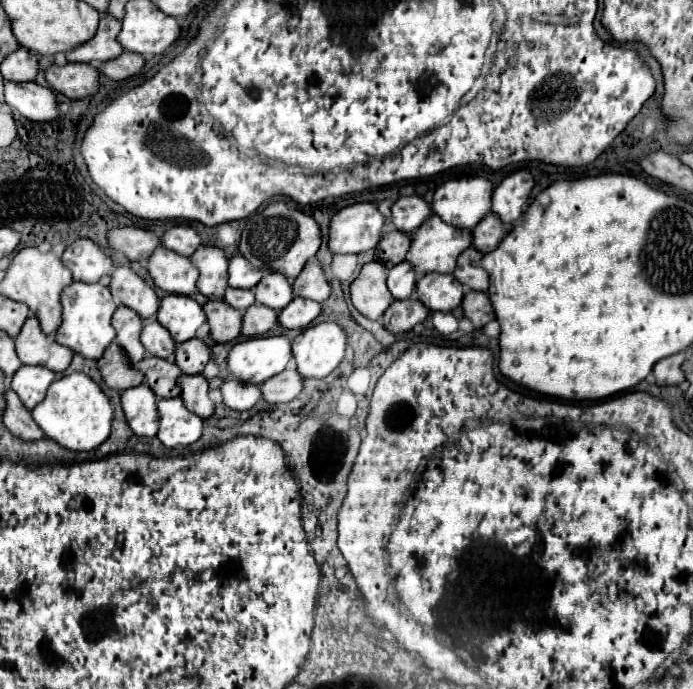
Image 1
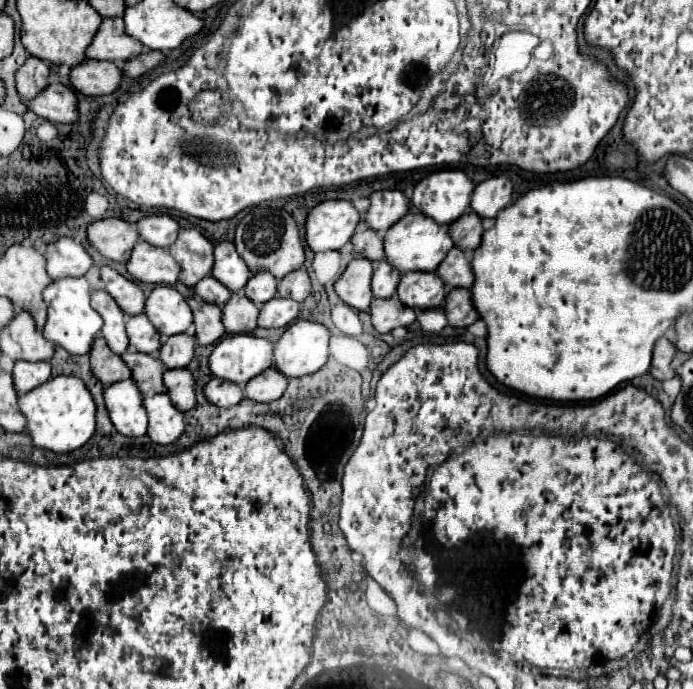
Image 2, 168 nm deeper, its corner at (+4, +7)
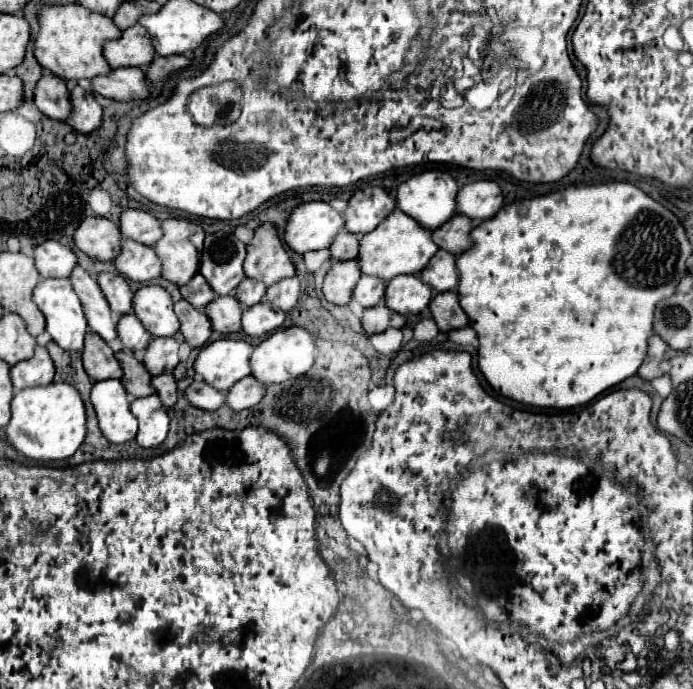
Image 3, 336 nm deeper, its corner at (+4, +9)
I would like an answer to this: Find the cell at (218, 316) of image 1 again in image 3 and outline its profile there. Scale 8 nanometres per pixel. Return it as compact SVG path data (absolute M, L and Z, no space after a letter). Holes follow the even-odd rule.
M186 300L176 302L174 312L180 318L180 334L184 342L188 342L192 348L204 346L212 334L212 324L206 314L192 308Z

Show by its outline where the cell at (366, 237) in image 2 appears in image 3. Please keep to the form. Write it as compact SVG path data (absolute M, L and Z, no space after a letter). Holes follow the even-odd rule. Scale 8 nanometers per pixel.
M340 230L336 234L336 238L330 244L330 256L332 260L354 260L358 256L358 236L348 232L348 230Z

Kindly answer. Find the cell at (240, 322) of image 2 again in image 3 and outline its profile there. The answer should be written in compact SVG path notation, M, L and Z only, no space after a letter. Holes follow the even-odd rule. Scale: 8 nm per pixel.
M222 296L212 300L208 308L204 308L214 332L220 334L236 334L240 332L240 318L242 318L242 306L234 296Z

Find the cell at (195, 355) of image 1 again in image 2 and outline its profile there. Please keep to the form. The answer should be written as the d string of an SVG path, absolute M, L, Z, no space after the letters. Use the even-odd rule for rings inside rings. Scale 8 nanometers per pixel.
M176 334L164 340L160 348L160 360L166 368L184 368L194 358L194 336Z

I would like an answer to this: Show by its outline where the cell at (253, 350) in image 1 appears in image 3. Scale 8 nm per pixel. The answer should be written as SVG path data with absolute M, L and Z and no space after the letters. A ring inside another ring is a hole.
M220 338L202 348L194 360L194 372L204 378L206 384L220 392L228 392L232 384L250 374L252 346L246 340Z

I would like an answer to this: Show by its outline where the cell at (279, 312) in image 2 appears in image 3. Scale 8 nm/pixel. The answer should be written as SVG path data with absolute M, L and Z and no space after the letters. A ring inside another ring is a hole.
M258 302L256 306L250 306L244 310L242 330L246 336L264 336L280 328L284 318L286 318L284 312L272 308L266 302Z

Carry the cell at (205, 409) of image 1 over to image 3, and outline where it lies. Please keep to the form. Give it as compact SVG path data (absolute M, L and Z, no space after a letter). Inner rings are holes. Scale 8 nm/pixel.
M160 374L156 378L150 380L152 388L156 390L160 402L164 404L164 408L172 408L178 400L178 392L176 392L176 380L172 374Z

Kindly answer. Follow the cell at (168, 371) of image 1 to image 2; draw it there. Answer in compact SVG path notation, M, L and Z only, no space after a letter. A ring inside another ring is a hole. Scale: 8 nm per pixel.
M124 352L122 360L132 370L132 378L136 380L144 396L166 392L166 386L162 382L162 374L166 372L166 366L158 358L140 352Z

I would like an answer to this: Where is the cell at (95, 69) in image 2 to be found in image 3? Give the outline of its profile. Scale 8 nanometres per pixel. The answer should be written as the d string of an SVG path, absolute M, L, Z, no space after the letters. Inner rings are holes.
M114 68L108 76L96 76L92 86L96 94L118 102L142 102L150 96L148 78L142 68Z

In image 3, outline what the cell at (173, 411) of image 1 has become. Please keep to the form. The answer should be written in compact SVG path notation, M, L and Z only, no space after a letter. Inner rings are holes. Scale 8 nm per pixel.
M152 394L148 398L132 400L130 404L132 414L138 418L138 434L136 442L142 448L156 448L164 442L170 426L170 418L166 408L160 404L158 396Z

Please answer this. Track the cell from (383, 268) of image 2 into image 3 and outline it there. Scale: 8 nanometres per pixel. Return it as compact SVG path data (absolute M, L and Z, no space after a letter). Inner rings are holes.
M362 276L356 288L352 290L352 300L356 300L362 308L372 308L382 302L384 288L386 288L384 280L378 280L374 276Z

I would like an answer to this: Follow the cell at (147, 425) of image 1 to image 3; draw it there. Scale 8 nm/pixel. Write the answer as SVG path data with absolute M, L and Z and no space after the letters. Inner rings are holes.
M120 380L96 382L90 392L90 402L106 440L112 444L124 444L136 436L138 420L130 412L130 396Z

